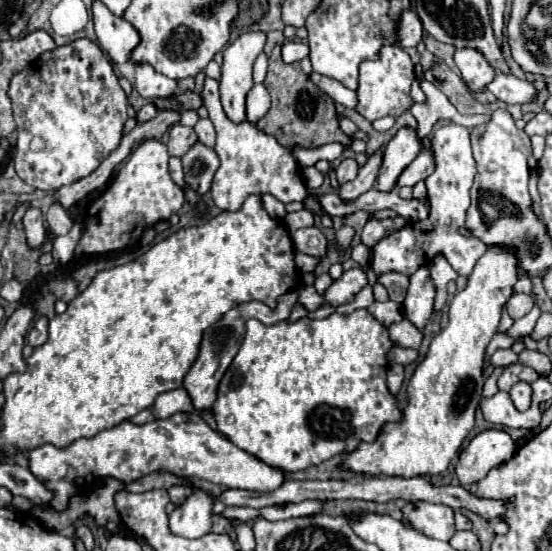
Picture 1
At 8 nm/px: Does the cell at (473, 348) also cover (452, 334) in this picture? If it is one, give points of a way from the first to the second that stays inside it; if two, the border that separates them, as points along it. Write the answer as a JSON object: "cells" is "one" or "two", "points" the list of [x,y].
{"cells":"one","points":[[463,345]]}

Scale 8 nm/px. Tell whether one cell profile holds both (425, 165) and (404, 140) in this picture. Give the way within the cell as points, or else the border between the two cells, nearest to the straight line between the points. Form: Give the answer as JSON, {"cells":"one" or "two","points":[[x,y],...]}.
{"cells":"two","points":[[396,188],[396,180],[399,178],[399,175],[419,156],[419,153],[423,150],[423,148]]}

